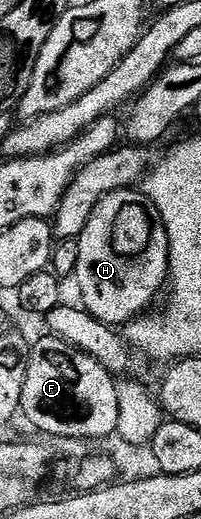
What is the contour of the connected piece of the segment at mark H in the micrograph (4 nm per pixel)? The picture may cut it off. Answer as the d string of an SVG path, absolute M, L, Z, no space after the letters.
M131 188L128 190L117 190L111 194L105 194L100 200L100 204L96 204L96 208L92 212L92 216L88 220L88 224L84 228L84 232L76 239L78 246L78 263L75 264L74 270L78 273L78 290L82 293L81 305L91 314L97 322L104 322L107 326L115 328L125 327L134 321L135 318L145 315L151 309L150 306L154 302L154 297L158 293L163 293L164 287L167 285L170 277L170 245L168 244L168 232L162 223L162 214L150 203L150 197L141 189Z

